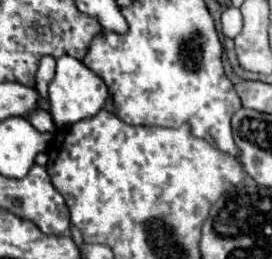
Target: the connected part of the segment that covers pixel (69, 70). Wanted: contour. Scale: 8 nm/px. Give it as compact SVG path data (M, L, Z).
M71 56L57 58L55 78L49 84L49 104L51 104L49 114L57 128L63 128L63 124L67 126L75 124L77 120L95 116L105 106L105 100L107 100L107 86L93 70L87 70L87 66L77 58Z

